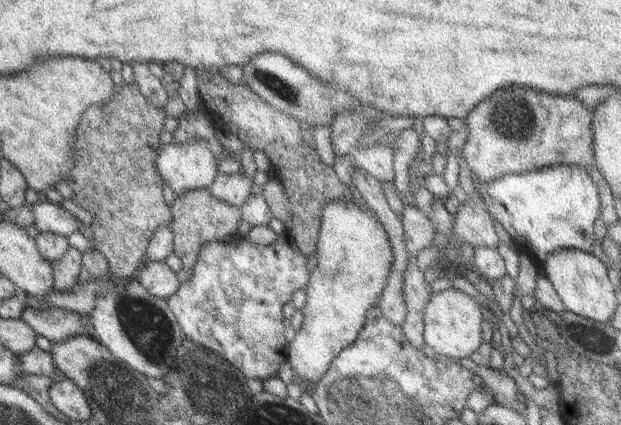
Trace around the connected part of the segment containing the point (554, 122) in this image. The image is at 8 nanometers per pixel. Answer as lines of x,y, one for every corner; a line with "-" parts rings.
528,87
496,89
478,103
462,120
467,139
463,144
462,159
480,183
488,183
504,174
517,174
556,164
576,164
584,169
593,165
591,132
592,111
585,109
572,96
550,95

